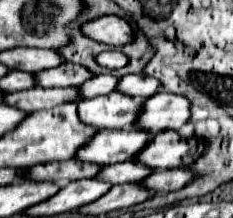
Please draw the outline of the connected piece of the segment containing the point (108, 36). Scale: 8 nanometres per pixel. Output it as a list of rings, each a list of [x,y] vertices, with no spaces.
[[[103,16],[99,20],[93,20],[83,26],[83,32],[97,42],[111,44],[117,48],[131,44],[135,40],[135,32],[131,24],[121,16]]]

